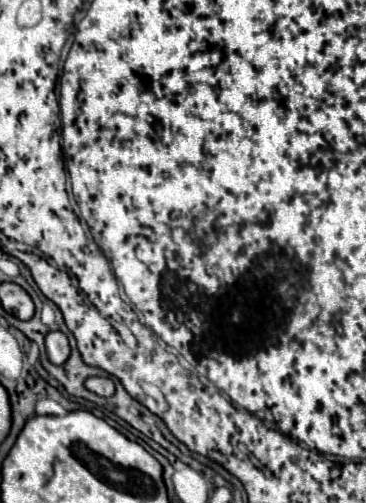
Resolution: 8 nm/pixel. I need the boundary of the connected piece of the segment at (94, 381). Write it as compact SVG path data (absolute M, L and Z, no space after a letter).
M90 377L86 381L86 389L100 395L100 397L110 397L114 395L116 387L114 387L114 381L108 379L108 377Z

